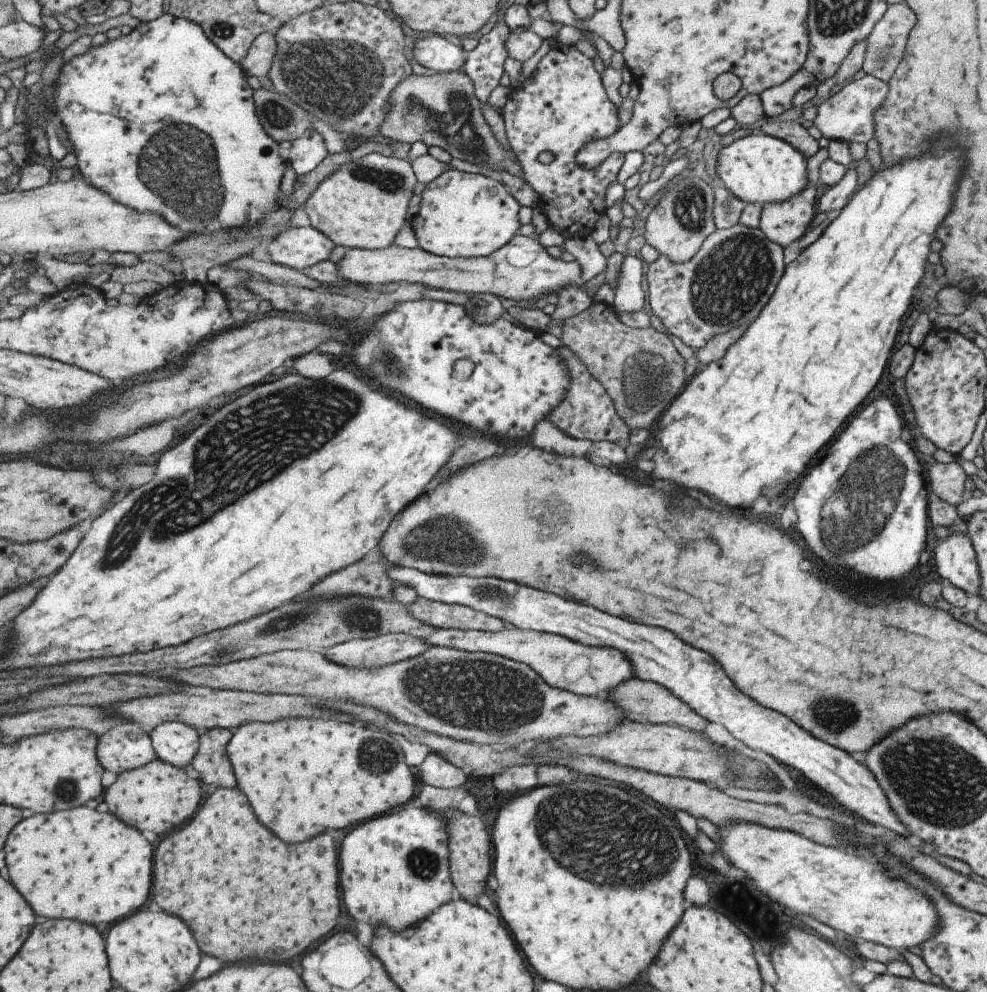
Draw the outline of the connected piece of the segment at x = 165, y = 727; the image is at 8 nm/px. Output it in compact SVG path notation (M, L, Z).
M169 721L155 727L150 735L158 758L177 768L187 768L200 751L201 738L197 731L181 721Z

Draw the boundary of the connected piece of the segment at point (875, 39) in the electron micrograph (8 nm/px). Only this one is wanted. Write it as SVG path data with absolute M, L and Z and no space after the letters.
M891 4L864 39L865 56L861 69L887 83L900 64L909 30L915 24L913 12L905 4Z

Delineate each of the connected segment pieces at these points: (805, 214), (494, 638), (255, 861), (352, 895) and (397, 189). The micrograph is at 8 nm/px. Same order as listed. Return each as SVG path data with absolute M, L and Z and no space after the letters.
M819 148L811 158L807 161L807 176L809 176L809 184L801 190L801 194L791 196L789 200L783 200L779 203L763 204L761 207L761 216L759 218L758 230L769 240L777 244L781 248L789 246L789 244L800 239L809 228L809 224L815 217L815 208L819 193L818 169L820 164L827 159L829 152L826 148Z
M515 626L499 632L437 629L421 640L435 647L449 647L470 653L491 653L515 659L528 664L553 688L576 693L579 696L597 697L608 694L609 691L615 690L615 686L620 686L624 680L633 677L628 660L624 657L624 653L620 653L617 649L590 647L553 633L525 631Z
M219 788L202 806L201 812L197 812L185 828L163 840L157 848L157 880L153 900L165 912L173 912L187 920L189 928L197 932L197 940L205 954L217 956L223 962L257 958L271 962L291 960L307 952L307 946L321 942L337 928L341 916L339 856L331 834L321 834L303 846L285 844L259 822L247 796L235 788Z
M418 803L402 809L357 826L341 846L345 908L357 922L367 922L373 930L389 926L402 932L451 902L456 892L450 864L450 830L442 811Z
M369 153L353 161L343 163L325 178L307 199L303 209L310 218L311 226L324 232L337 245L347 249L384 249L395 245L396 236L407 220L407 206L413 194L413 186L419 182L411 161Z

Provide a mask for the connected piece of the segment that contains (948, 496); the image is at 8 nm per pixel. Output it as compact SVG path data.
M927 459L923 462L927 488L935 493L937 498L956 507L963 494L963 482L967 475L955 462L940 463Z

